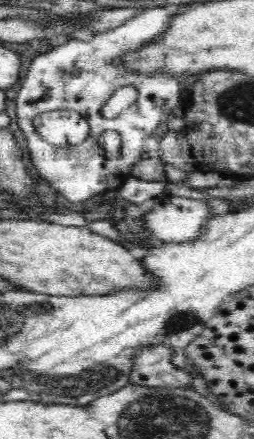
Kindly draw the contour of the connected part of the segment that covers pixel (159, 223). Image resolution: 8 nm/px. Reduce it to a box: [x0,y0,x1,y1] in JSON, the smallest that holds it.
[145,196,210,242]

